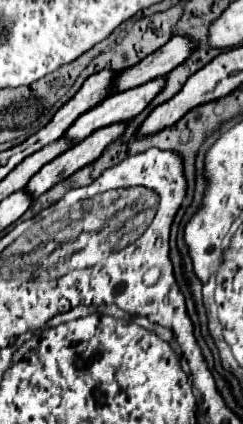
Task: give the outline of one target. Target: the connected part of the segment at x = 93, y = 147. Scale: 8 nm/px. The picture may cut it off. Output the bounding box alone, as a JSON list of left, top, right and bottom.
[24,124,124,198]

